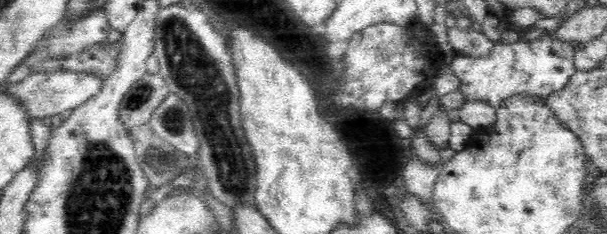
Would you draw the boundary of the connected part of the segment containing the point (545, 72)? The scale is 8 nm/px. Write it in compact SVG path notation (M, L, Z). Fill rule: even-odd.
M549 33L539 41L523 41L520 38L510 45L498 42L494 51L486 57L456 55L447 68L460 79L459 90L468 102L484 101L498 110L512 95L533 95L544 99L562 89L577 70L574 57L575 47L570 42L559 41L554 33Z

